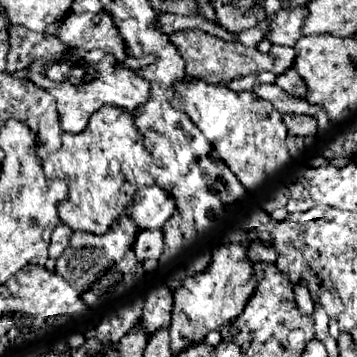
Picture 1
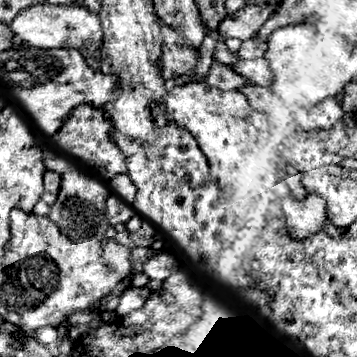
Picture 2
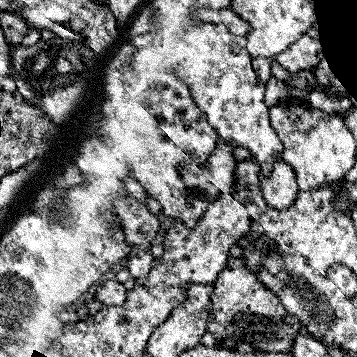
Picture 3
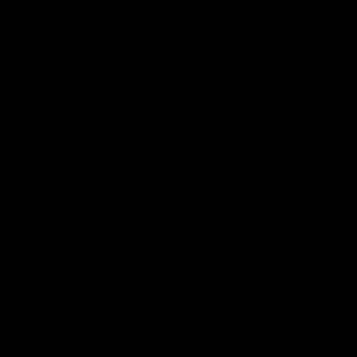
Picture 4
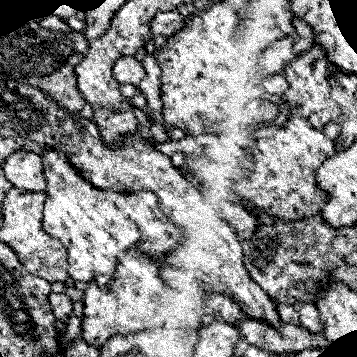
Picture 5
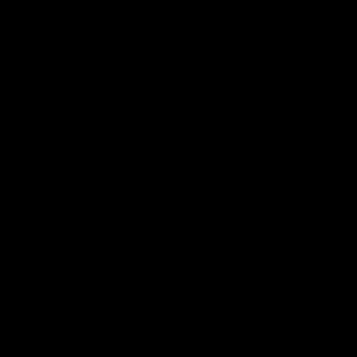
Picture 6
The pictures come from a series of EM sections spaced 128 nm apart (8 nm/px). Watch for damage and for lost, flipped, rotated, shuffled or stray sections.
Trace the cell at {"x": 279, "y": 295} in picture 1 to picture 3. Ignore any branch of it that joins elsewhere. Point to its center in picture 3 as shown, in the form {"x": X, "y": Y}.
{"x": 245, "y": 308}

